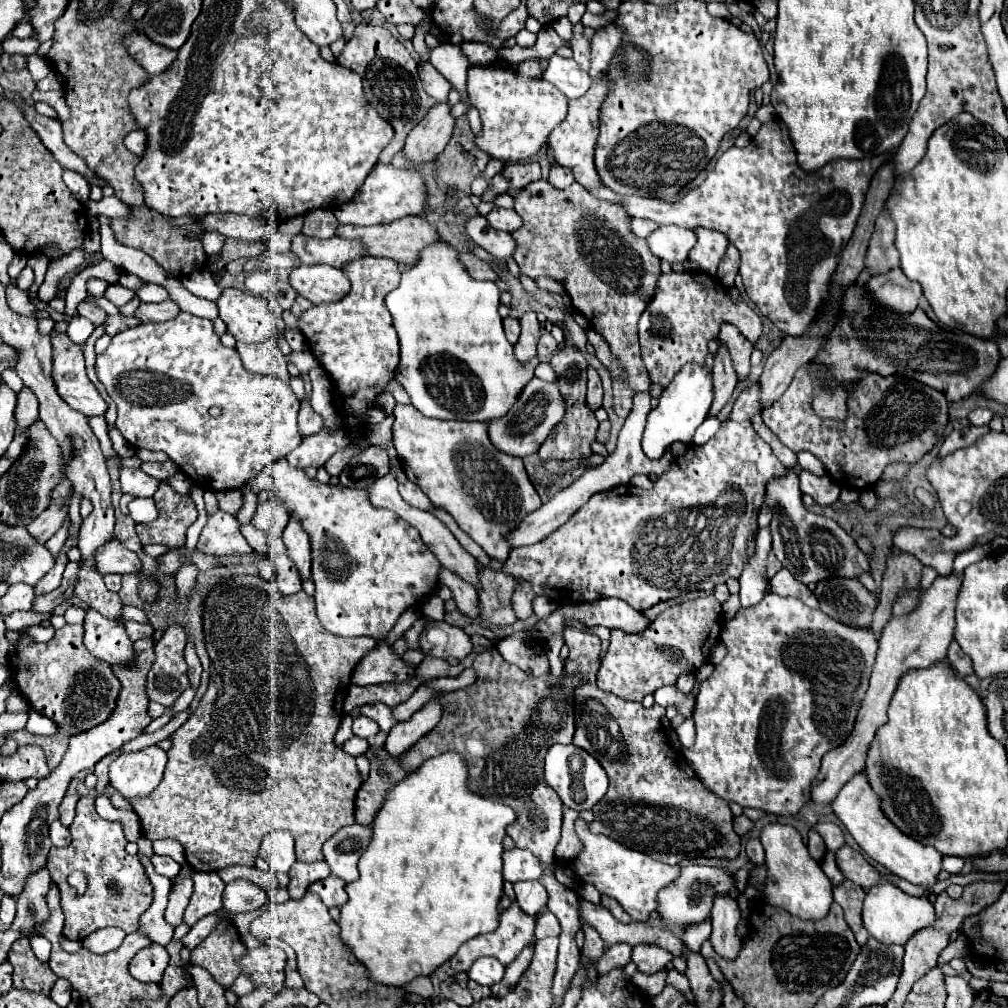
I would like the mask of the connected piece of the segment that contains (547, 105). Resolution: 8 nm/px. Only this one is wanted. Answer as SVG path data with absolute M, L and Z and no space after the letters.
M507 63L469 65L467 93L481 115L481 133L475 135L475 143L499 161L527 161L537 155L547 145L553 127L567 115L567 97L553 83L523 77Z

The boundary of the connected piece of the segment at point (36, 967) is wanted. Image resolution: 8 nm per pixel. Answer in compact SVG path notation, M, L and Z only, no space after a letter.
M29 941L13 943L7 961L13 965L13 987L37 991L43 995L51 993L51 987L57 977L53 975L47 963L35 957Z

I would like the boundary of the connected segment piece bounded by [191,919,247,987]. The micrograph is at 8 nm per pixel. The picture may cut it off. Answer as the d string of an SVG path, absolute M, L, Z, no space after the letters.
M225 919L209 933L203 943L191 951L191 963L203 967L221 985L229 987L239 977L237 961L245 955L245 945L239 939L235 925Z

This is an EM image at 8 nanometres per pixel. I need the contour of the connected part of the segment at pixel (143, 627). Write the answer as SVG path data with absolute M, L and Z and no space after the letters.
M123 621L125 629L127 629L127 635L133 639L133 641L139 641L139 639L151 639L155 635L155 629L153 625L147 621L147 623L135 623L135 621Z

